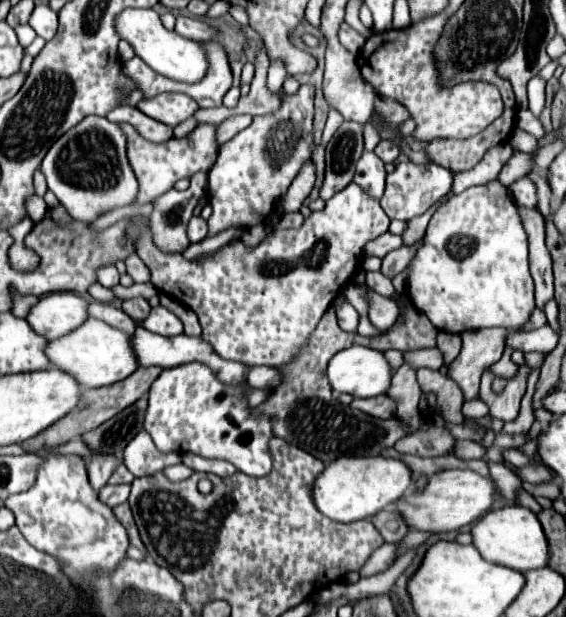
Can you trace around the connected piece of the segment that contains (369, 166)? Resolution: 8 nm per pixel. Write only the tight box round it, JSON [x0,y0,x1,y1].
[354,151,386,201]

